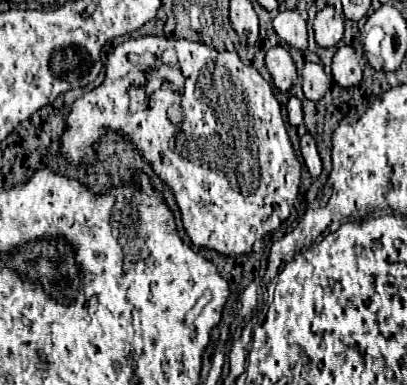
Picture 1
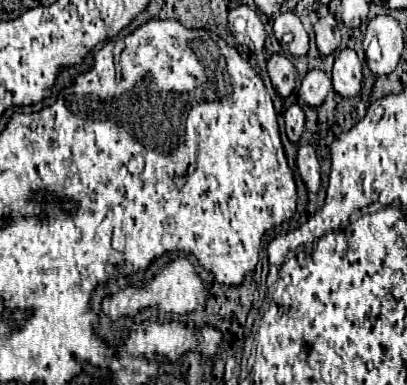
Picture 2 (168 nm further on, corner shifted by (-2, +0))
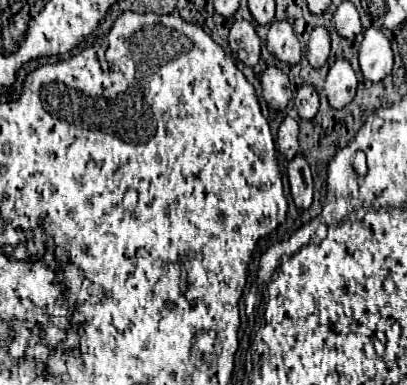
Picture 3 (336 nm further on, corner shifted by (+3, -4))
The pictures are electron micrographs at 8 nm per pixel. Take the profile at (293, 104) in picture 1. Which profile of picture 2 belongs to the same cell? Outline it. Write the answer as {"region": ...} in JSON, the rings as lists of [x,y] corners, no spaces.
{"region":[[[292,104],[286,114],[286,134],[290,138],[290,142],[298,142],[300,136],[302,136],[302,130],[304,130],[304,112],[298,104]]]}

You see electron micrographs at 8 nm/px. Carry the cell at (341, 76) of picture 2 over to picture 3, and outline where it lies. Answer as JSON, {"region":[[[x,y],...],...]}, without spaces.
{"region":[[[341,58],[337,60],[329,74],[327,74],[327,82],[325,82],[325,94],[329,98],[329,104],[333,108],[343,108],[347,106],[357,90],[357,76],[349,64],[349,60]]]}

